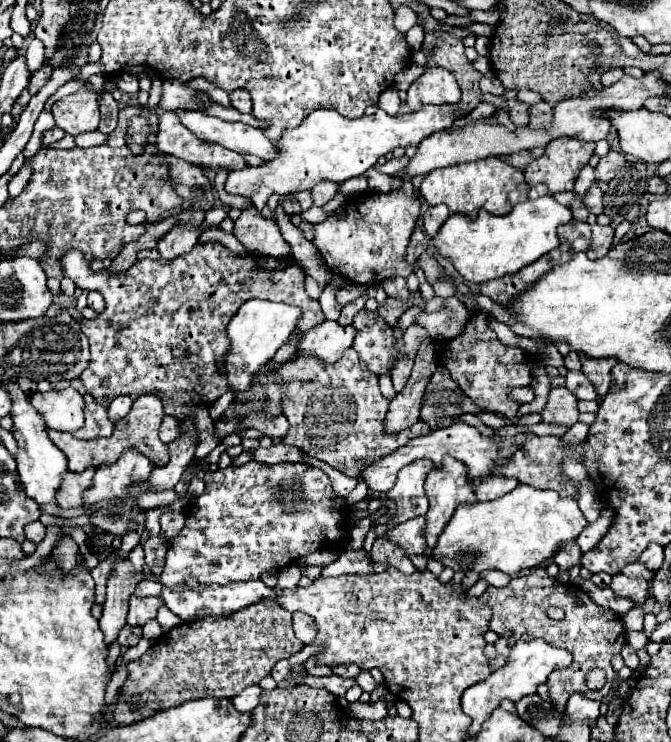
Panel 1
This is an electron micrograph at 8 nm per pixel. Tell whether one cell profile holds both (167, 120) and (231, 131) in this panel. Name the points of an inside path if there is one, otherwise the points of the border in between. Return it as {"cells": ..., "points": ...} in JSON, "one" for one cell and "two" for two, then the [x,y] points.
{"cells":"two","points":[[180,110],[179,117],[182,124],[189,128],[200,140],[219,144],[224,148],[228,148],[228,150],[233,150],[243,155]]}

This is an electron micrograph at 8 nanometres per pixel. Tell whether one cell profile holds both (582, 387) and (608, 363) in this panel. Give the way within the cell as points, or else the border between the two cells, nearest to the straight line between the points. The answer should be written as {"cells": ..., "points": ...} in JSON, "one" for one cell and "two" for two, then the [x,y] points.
{"cells":"two","points":[[581,371],[586,375],[586,378],[588,378],[588,380],[590,380],[590,382],[592,382],[592,384],[595,386],[599,399]]}

